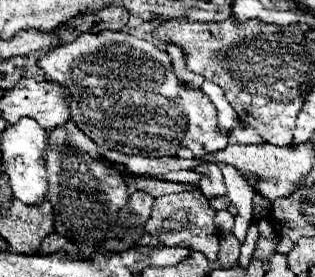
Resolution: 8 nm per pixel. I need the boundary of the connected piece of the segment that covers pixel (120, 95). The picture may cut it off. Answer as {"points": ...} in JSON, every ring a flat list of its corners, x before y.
{"points":[[100,31,100,33,82,33,78,35,72,43,66,43,58,49,54,49,54,53,46,53,44,57,40,57,38,61,38,67,44,69,50,77,50,81,56,81,68,89,72,89,72,101,70,101,70,109,72,109,72,121,98,145,98,147,104,147,104,149,116,149,120,153,142,153,142,151,148,151,150,155,156,155,156,153,164,153,164,155,176,155,176,151,180,147,190,147,194,157,200,159,200,157,206,157,208,153,216,153,220,149,224,149,228,145,228,135,220,131,218,127,218,119,216,119,216,107,212,105,212,101,200,91,200,89,190,89,190,87,184,87,178,77,174,75,172,71,172,63,170,63,170,57,164,49,158,49,154,43,150,41,144,41,144,39,136,39,132,37,130,33,124,33,124,31]]}

